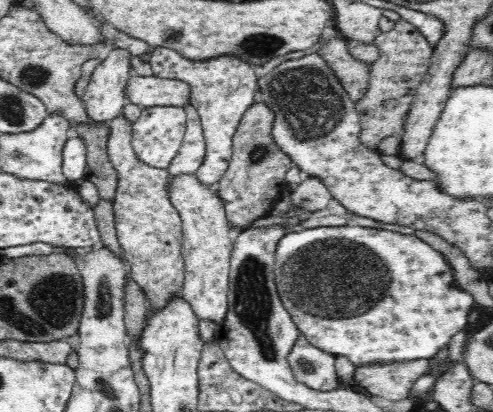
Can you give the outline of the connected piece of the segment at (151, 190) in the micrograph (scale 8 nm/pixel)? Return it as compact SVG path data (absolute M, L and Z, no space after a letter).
M123 115L108 122L110 134L108 136L107 151L112 165L118 173L118 184L115 190L113 209L117 239L121 246L124 260L128 263L129 274L134 282L142 288L149 304L149 309L161 309L174 295L181 293L185 278L185 261L182 257L183 226L181 216L170 200L168 193L168 169L154 168L141 162L131 147L132 123Z

